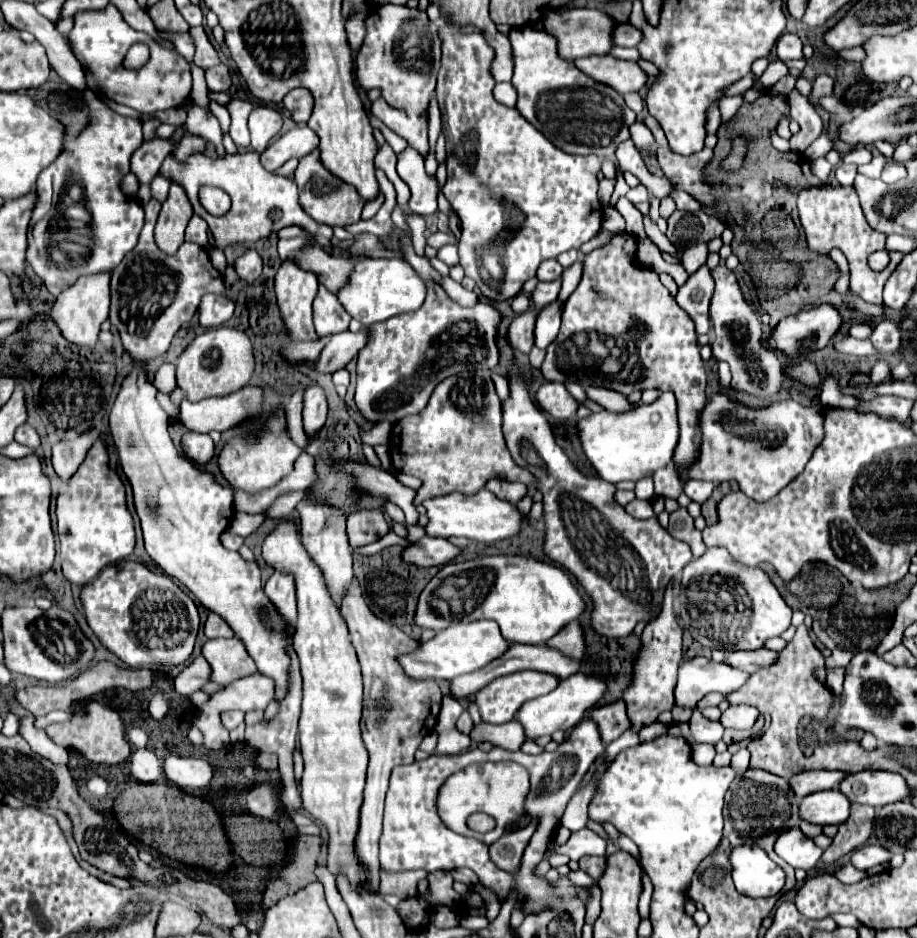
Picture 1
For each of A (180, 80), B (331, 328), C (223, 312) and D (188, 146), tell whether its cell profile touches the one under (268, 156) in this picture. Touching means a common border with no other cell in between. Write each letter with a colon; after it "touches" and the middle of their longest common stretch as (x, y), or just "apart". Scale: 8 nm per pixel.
A: apart
B: apart
C: apart
D: apart

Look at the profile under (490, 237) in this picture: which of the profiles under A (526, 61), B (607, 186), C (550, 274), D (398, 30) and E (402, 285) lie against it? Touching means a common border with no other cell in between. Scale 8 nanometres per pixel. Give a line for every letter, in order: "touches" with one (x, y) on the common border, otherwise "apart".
A: touches (550, 140)
B: touches (599, 195)
C: touches (543, 262)
D: touches (441, 56)
E: apart

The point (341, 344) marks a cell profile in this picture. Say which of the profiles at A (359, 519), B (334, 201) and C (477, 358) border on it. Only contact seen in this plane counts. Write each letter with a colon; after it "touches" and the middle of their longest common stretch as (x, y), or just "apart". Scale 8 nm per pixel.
A: apart
B: apart
C: touches (365, 343)

